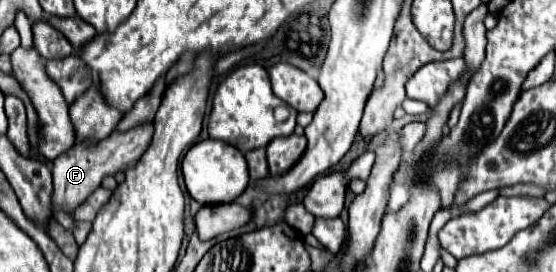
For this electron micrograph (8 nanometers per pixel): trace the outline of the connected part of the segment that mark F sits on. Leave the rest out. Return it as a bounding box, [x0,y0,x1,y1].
[52,123,154,213]

